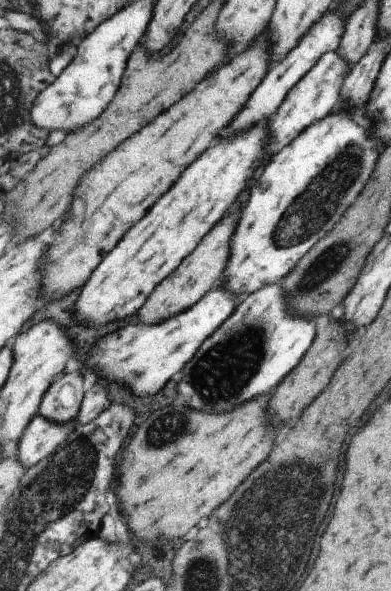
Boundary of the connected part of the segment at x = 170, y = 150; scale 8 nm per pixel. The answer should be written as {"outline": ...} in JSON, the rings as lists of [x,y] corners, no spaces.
{"outline":[[[264,36],[258,39],[254,48],[238,56],[230,68],[224,66],[206,78],[190,96],[186,96],[186,100],[170,108],[168,114],[164,112],[158,116],[150,128],[138,132],[134,140],[126,140],[114,156],[106,156],[94,172],[86,174],[86,180],[82,180],[82,188],[78,188],[78,196],[74,198],[74,208],[70,208],[70,216],[62,224],[58,246],[46,252],[46,264],[42,264],[42,296],[48,302],[54,298],[60,300],[82,288],[102,264],[102,258],[118,246],[124,234],[148,214],[160,196],[176,184],[182,172],[196,162],[238,116],[268,74],[268,64],[272,64],[269,60],[272,41],[262,42]]]}

